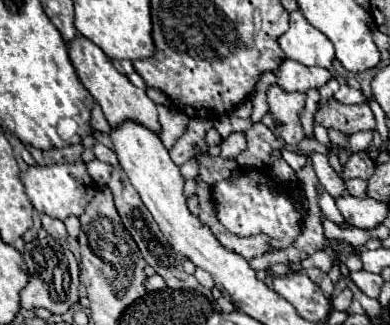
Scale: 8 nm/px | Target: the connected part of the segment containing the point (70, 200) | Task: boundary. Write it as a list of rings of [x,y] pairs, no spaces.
[[[84,162],[52,164],[52,166],[28,166],[28,170],[20,174],[20,180],[24,184],[24,190],[26,190],[32,206],[38,212],[44,212],[44,214],[48,214],[52,218],[60,218],[60,220],[64,220],[70,214],[80,216],[96,192],[96,186],[94,186],[92,178],[88,176]]]

